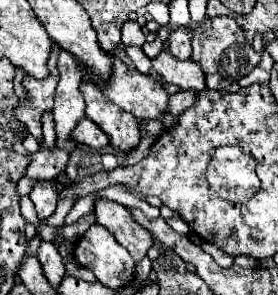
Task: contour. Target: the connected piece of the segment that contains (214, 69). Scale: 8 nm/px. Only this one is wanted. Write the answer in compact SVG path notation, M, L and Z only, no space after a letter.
M231 17L205 19L203 23L199 23L193 29L191 41L193 41L191 59L197 65L201 65L209 89L229 89L241 77L249 75L257 67L257 63L261 61L261 55L255 53L253 47L245 41L241 27Z

